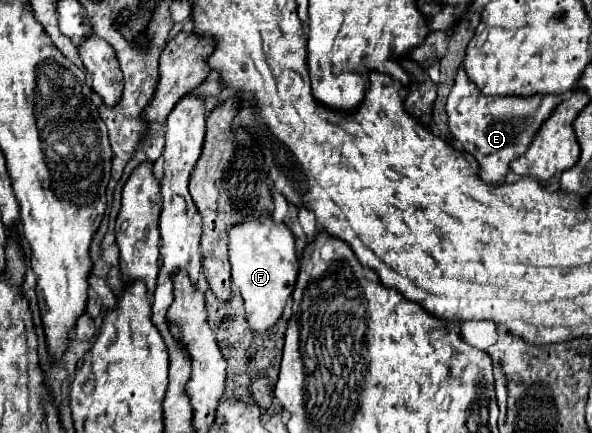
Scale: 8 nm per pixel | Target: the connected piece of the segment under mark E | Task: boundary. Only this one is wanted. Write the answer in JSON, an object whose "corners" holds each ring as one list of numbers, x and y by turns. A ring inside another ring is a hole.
{"corners":[[460,67,456,85,448,97,446,113,448,113,448,127,456,141,462,143,466,153,472,153,478,161,478,175,486,183,502,183,510,161,524,155,528,145,532,143,534,135,540,131,542,123,550,117,550,113,558,107,564,99,560,97,490,97,484,95,472,81,466,77,466,71]]}

